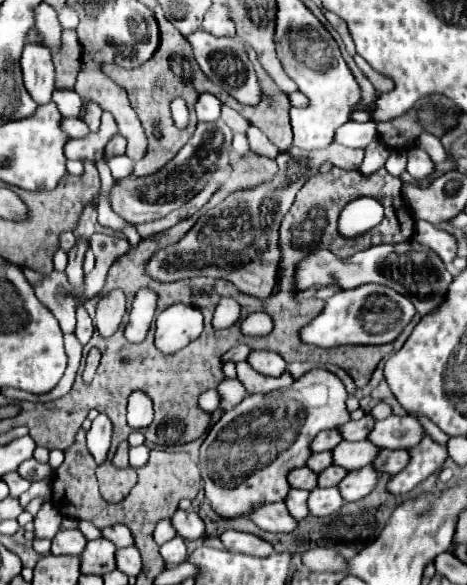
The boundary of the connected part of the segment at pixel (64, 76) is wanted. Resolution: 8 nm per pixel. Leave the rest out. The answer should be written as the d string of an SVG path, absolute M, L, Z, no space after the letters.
M63 30L63 46L59 52L53 52L57 88L73 88L79 70L79 60L81 60L81 46L77 42L77 34L73 30Z

